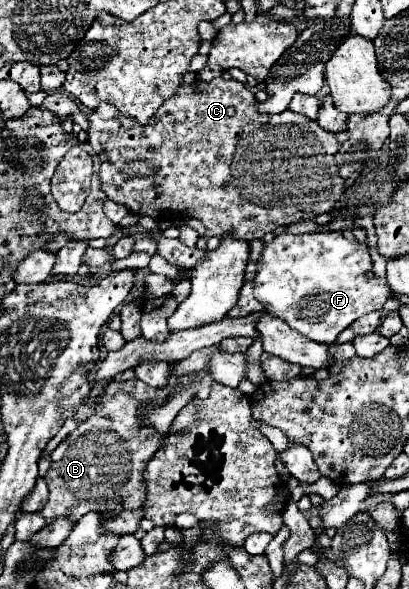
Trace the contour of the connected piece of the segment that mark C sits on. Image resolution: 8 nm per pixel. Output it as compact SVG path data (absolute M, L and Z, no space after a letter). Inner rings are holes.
M216 77L212 81L200 81L196 79L194 83L182 83L178 87L178 91L168 99L164 101L164 105L158 109L158 113L152 117L152 125L146 125L142 127L136 119L128 119L124 117L118 109L114 109L114 105L100 105L94 113L90 113L88 121L90 121L90 127L88 127L88 143L92 145L92 149L96 151L96 155L100 157L100 187L102 191L108 195L108 199L112 199L114 203L120 203L120 205L126 205L130 213L134 215L148 215L152 219L158 219L160 221L160 215L168 217L168 219L200 219L206 227L206 237L222 237L226 231L234 233L236 237L240 239L246 239L246 241L252 241L252 239L260 239L264 237L266 233L272 233L274 229L278 227L286 227L286 225L292 225L292 223L298 223L302 219L314 219L316 215L320 213L328 213L330 209L334 209L342 197L342 191L344 191L344 179L338 175L338 163L334 159L336 151L340 149L340 143L336 141L334 133L330 131L324 131L316 121L308 119L308 117L302 117L302 115L296 115L298 121L278 121L280 117L290 117L290 109L284 111L282 115L262 115L256 111L256 105L254 105L254 99L252 99L252 93L242 85L238 83L236 79L222 79L222 77ZM270 153L278 153L278 159L272 159ZM140 157L146 157L146 161L154 161L156 165L160 165L160 171L156 173L156 177L136 177L136 179L126 179L120 175L120 169L124 163L128 161L136 161Z

